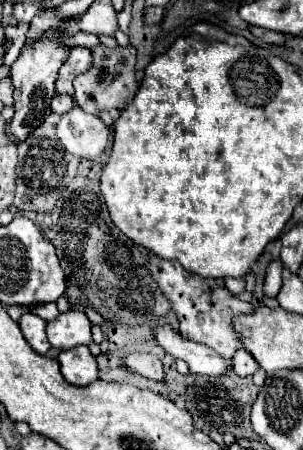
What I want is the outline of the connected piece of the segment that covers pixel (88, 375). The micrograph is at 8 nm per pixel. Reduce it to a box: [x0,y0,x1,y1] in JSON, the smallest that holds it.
[57,345,97,387]

